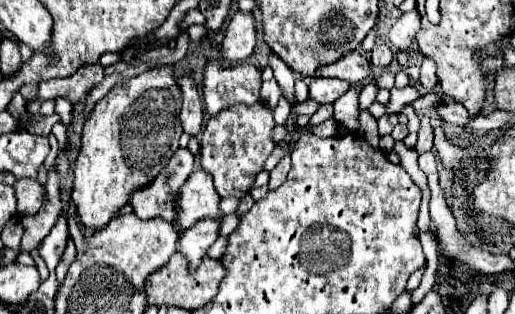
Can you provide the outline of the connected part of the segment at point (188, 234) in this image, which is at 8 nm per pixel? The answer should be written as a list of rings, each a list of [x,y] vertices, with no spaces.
[[[200,219],[196,225],[184,229],[180,233],[180,247],[178,251],[188,259],[190,271],[200,265],[202,257],[206,255],[208,247],[216,241],[218,237],[220,223],[214,219]]]

